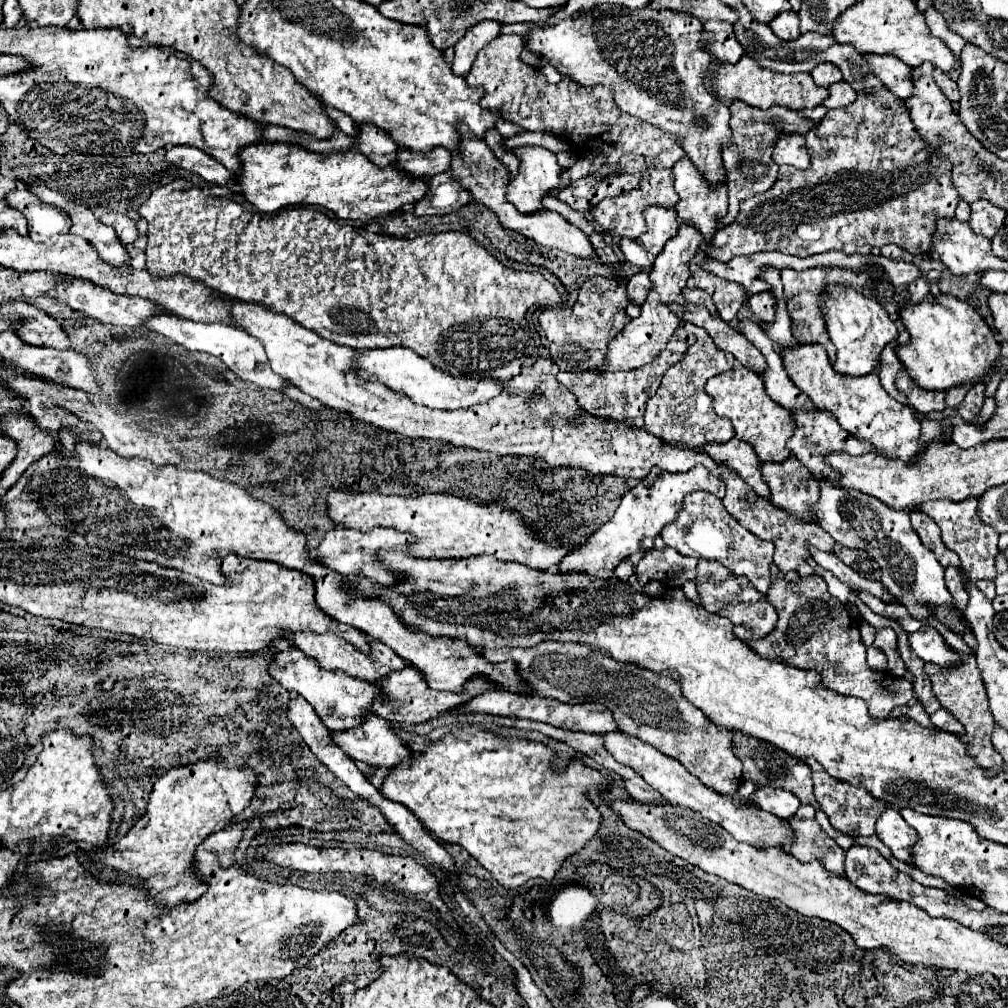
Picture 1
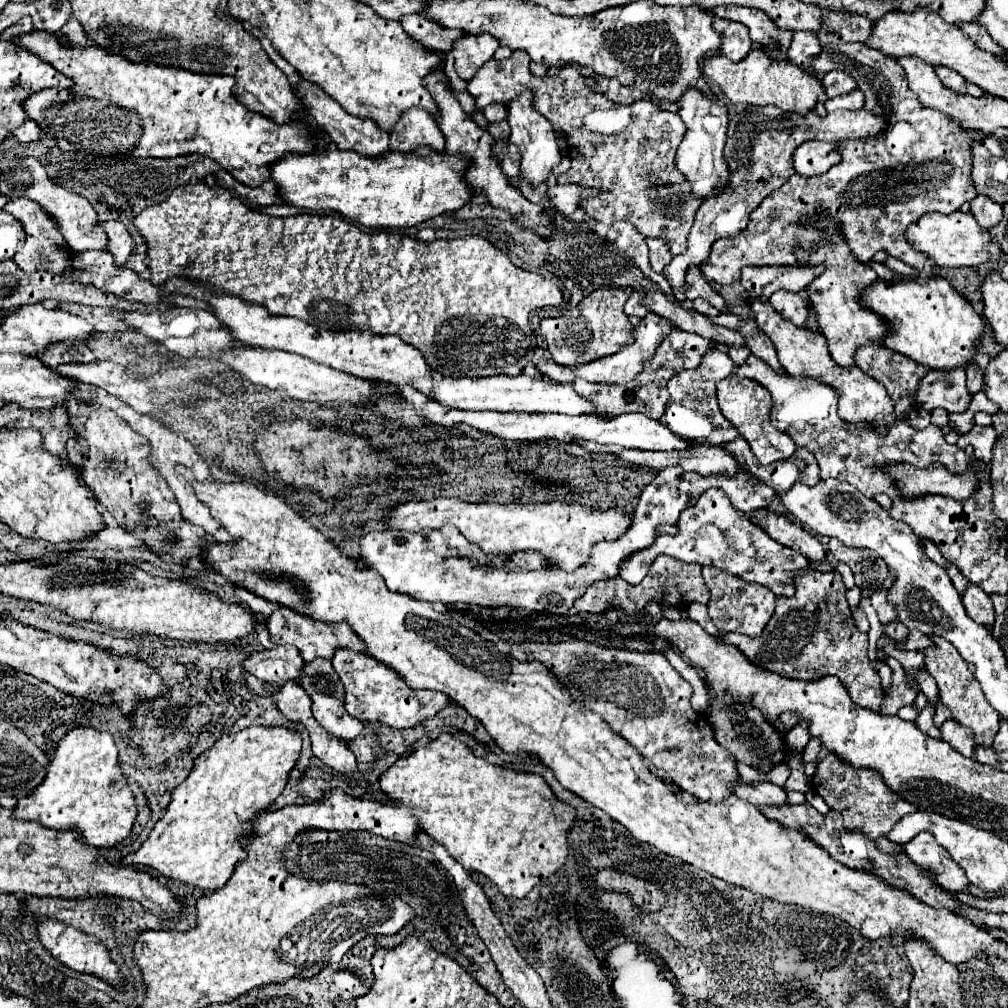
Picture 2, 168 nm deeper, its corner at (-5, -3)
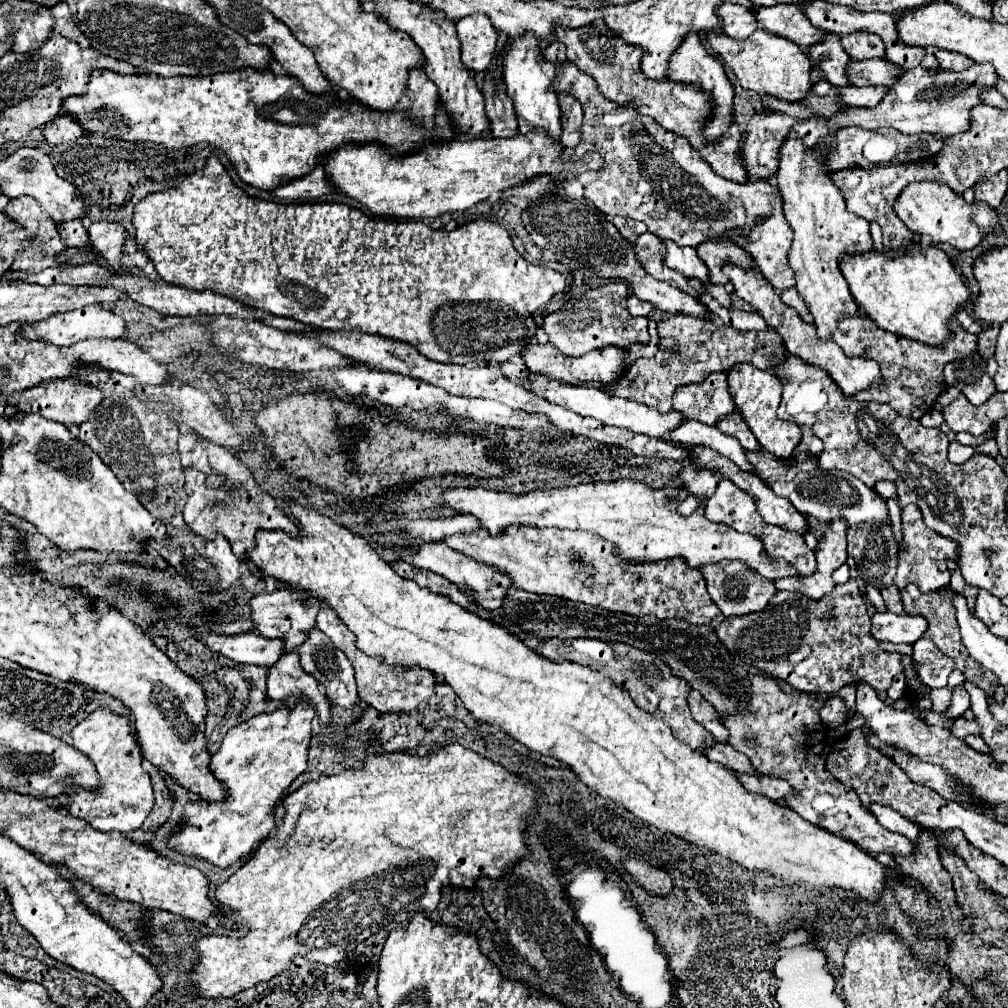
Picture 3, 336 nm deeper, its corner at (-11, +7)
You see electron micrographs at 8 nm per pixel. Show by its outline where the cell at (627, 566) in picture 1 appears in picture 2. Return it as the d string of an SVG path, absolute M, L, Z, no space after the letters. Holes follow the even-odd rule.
M718 489L704 491L692 507L684 509L680 513L676 527L678 527L676 535L662 533L656 537L652 547L632 553L622 563L620 577L630 585L638 585L642 581L642 577L646 575L654 557L664 553L664 555L670 555L684 563L720 567L722 571L738 575L744 581L764 585L774 595L790 597L790 595L794 595L794 577L790 577L788 573L796 573L796 577L798 577L810 569L810 563L806 557L802 557L798 551L790 549L790 547L784 547L784 545L776 543L774 539L770 539L770 535L766 531L762 531L758 525L750 523L750 519L744 513L734 511L734 507L730 507L730 501L726 499L724 491L718 491Z

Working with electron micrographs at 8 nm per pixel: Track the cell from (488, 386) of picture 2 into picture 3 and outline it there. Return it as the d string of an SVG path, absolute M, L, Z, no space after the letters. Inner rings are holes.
M530 375L530 377L532 377L532 383L530 383L528 389L536 391L536 395L542 395L550 403L556 403L556 405L560 405L560 407L564 407L568 411L574 411L574 413L578 413L582 417L594 417L594 419L602 421L604 425L624 427L624 429L630 429L634 433L666 439L670 435L670 431L674 431L680 423L686 421L686 417L682 413L678 413L678 411L662 413L658 409L652 409L648 405L640 405L636 401L606 395L604 391L598 391L598 389L588 389L588 387L582 387L582 385L578 385L578 387L576 385L566 385L566 383L554 381L554 379L544 377L544 375Z

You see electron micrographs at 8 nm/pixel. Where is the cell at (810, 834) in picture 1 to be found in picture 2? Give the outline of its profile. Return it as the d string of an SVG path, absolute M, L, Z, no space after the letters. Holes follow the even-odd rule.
M786 805L786 807L762 807L762 815L778 821L786 831L802 831L808 825L820 827L824 823L824 815L820 815L812 805Z

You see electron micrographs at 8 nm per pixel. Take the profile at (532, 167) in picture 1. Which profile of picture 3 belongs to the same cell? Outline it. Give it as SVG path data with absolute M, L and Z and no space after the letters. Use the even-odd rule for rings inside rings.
M526 31L520 37L508 39L508 53L504 57L504 83L506 93L514 101L514 111L520 123L520 129L546 129L546 133L554 139L560 137L560 107L556 93L552 89L552 81L556 75L556 65L548 63L542 53L542 41L532 33Z

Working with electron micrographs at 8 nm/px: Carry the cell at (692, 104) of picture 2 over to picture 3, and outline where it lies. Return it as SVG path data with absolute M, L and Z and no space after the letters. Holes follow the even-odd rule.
M688 31L686 37L682 39L682 43L678 45L678 49L670 55L670 59L668 59L668 77L672 81L678 81L678 83L700 83L704 87L704 91L708 91L712 95L714 115L708 119L708 125L704 127L702 133L710 141L720 137L728 129L728 125L732 123L734 89L732 89L732 83L728 81L728 77L726 77L726 73L722 69L722 63L706 51L706 47L702 45L702 41L700 41L696 31Z

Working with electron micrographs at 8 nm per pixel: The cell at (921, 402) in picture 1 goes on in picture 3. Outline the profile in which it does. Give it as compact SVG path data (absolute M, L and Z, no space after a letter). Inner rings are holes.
M978 353L948 363L944 367L944 379L948 387L958 387L972 405L982 405L996 393L994 379L986 371L986 361Z

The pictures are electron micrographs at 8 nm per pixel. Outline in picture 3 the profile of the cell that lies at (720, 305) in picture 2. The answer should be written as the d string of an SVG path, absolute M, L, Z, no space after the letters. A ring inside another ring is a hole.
M662 239L664 245L666 245L666 255L664 255L664 261L668 267L680 271L682 275L686 277L694 277L698 281L706 281L708 277L708 269L706 265L700 261L700 257L696 255L696 251L692 247L680 247L676 245L674 241L670 239Z

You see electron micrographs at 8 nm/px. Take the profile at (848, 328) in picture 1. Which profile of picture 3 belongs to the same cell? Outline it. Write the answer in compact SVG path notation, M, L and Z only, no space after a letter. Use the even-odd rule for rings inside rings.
M790 133L780 147L776 179L784 203L784 217L794 231L790 267L794 271L796 289L814 315L814 325L820 339L830 339L840 315L858 313L858 305L848 291L848 283L840 273L838 261L844 253L872 251L868 221L846 209L846 199L830 179L824 157L814 153L814 147L806 149L796 133Z

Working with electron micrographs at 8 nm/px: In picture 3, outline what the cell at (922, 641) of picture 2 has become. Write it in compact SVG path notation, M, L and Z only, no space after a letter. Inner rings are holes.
M876 613L872 617L872 629L870 635L878 641L886 643L916 643L926 629L926 619L920 615L908 615L908 613Z

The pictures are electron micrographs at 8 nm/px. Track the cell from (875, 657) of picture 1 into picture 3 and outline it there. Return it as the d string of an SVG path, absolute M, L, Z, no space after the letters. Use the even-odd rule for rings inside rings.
M898 673L892 681L892 687L888 689L888 697L900 699L900 697L904 697L904 689L906 689L906 677L904 677L904 673Z

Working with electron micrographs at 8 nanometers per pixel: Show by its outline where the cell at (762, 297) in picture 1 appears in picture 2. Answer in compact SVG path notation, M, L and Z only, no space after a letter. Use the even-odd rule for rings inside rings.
M776 291L770 295L770 305L782 315L782 319L802 327L808 315L806 301L802 293L788 293L788 291Z

